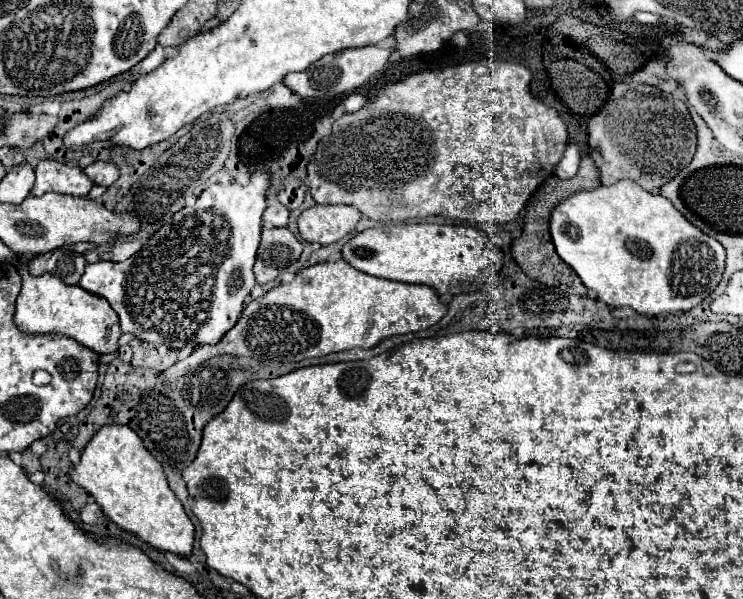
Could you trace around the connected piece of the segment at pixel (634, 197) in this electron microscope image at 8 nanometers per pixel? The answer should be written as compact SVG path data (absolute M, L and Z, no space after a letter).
M632 180L582 190L560 200L550 214L550 236L558 256L580 276L588 290L596 292L600 302L612 308L630 306L644 316L694 308L714 292L724 272L726 252L722 244L688 224L670 200L660 194L646 192Z

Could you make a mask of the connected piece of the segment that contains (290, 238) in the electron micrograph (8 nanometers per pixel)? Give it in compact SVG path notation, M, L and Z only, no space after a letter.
M262 228L262 242L256 254L254 274L258 284L266 284L276 280L276 276L296 262L302 254L300 240L288 228Z

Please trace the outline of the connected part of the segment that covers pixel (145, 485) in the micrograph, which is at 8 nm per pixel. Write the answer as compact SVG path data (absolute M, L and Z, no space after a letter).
M108 424L84 448L80 464L74 466L70 478L94 496L102 512L124 532L138 536L152 548L182 558L192 554L194 526L186 516L180 500L170 490L164 470L156 458L144 448L142 440L128 426Z

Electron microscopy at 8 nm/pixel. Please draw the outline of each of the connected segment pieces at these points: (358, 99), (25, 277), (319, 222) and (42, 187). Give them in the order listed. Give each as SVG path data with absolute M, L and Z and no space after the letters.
M354 92L354 94L350 94L346 100L344 100L344 110L346 112L356 112L360 106L364 106L366 104L366 96L364 94L360 94L360 92Z
M20 264L20 272L22 272L20 274L22 292L16 302L14 320L22 332L32 332L32 334L60 332L64 336L78 340L96 354L112 354L118 350L118 338L122 332L116 314L112 312L112 308L108 308L106 300L100 300L98 296L88 296L88 292L84 292L78 286L68 288L60 278L52 274L30 276L26 264Z
M312 206L298 216L300 236L306 242L332 244L348 236L360 220L360 212L354 206Z
M42 160L36 166L36 184L32 194L42 196L46 192L88 196L94 182L82 172L82 168L68 166L58 160Z

